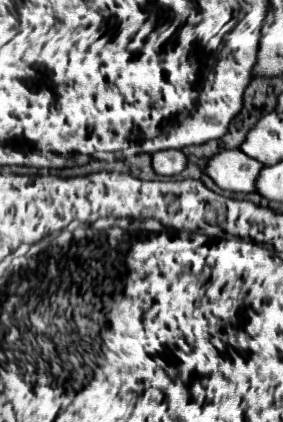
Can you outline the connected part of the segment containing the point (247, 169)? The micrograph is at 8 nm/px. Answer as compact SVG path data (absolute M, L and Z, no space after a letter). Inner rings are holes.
M222 150L208 162L208 176L228 192L256 192L256 178L264 164L242 150Z

